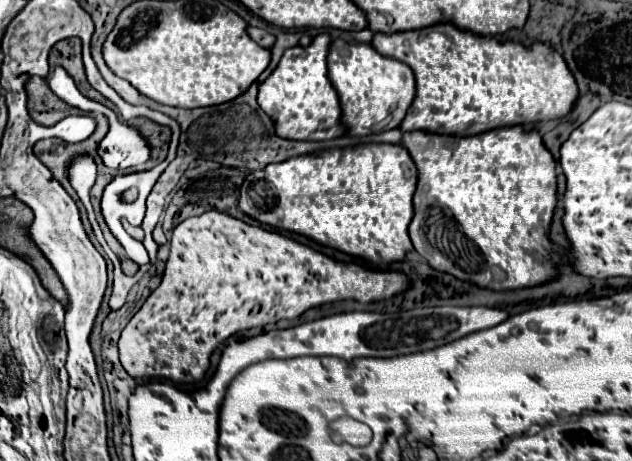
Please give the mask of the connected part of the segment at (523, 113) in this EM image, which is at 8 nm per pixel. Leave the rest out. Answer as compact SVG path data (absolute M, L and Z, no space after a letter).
M439 23L411 31L375 33L371 45L383 55L407 63L415 73L417 93L401 121L401 131L431 129L477 135L503 125L537 123L569 113L579 95L563 57L541 41L525 47L465 31L453 23Z

